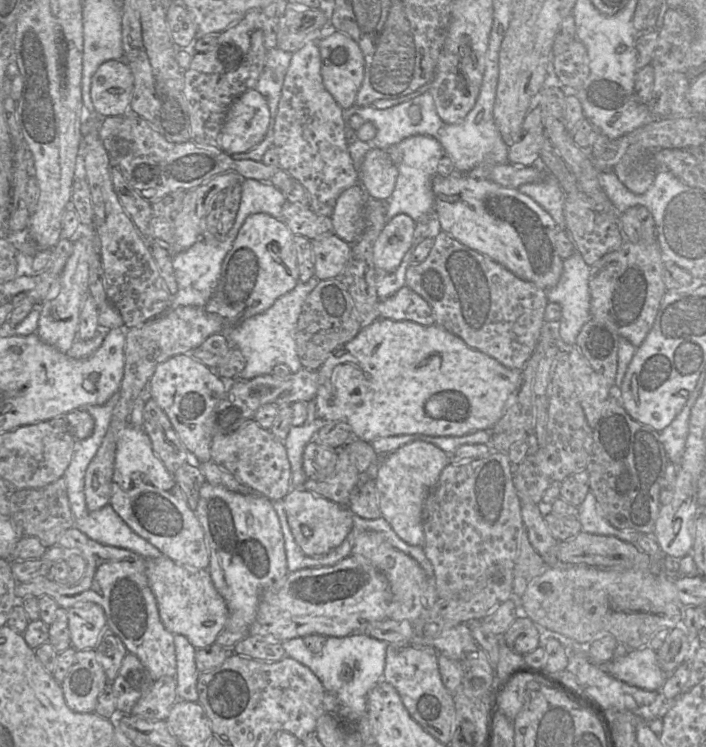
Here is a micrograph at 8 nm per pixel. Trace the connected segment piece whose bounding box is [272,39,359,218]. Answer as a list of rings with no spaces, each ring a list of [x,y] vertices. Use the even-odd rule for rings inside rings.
[[[318,40],[307,42],[301,49],[292,54],[278,103],[272,146],[278,155],[279,167],[293,179],[299,181],[309,193],[311,211],[330,218],[339,195],[344,190],[359,184],[359,172],[348,152],[343,109],[323,85]]]

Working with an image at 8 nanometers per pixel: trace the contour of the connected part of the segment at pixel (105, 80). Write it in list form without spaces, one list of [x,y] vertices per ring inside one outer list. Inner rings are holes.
[[[124,59],[101,64],[92,77],[90,89],[96,114],[106,118],[130,113],[133,86],[133,74]]]

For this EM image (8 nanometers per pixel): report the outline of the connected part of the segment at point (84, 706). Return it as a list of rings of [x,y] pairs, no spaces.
[[[96,650],[76,651],[74,662],[66,677],[60,683],[66,705],[77,713],[92,713],[96,709],[98,696],[108,683],[105,672],[98,660]]]

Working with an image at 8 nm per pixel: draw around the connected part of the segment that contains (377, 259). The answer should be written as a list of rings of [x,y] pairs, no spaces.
[[[397,214],[383,227],[372,245],[373,264],[379,272],[393,272],[414,240],[416,222],[407,214]]]

